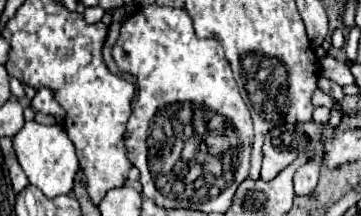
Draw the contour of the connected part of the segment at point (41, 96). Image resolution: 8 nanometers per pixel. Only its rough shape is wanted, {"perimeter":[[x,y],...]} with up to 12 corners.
{"perimeter":[[50,88],[36,90],[34,112],[52,114],[58,122],[64,118],[62,106]]}

